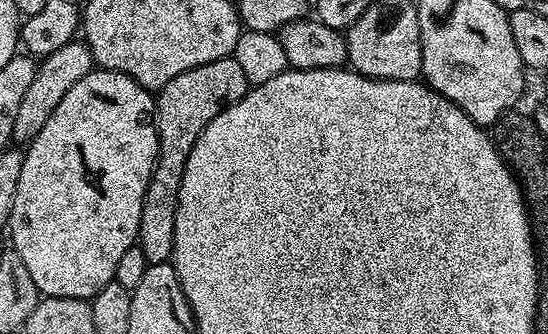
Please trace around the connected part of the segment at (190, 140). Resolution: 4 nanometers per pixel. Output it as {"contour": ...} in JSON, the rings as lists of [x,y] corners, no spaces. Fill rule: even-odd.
{"contour":[[[227,57],[220,61],[208,61],[208,65],[196,65],[180,77],[172,77],[156,95],[156,122],[158,125],[158,160],[144,193],[144,205],[140,209],[140,229],[137,247],[144,253],[147,264],[171,262],[176,237],[176,205],[180,197],[180,181],[184,177],[184,165],[188,165],[188,153],[196,145],[196,137],[220,113],[222,108],[240,101],[252,84],[244,77],[240,65]]]}

